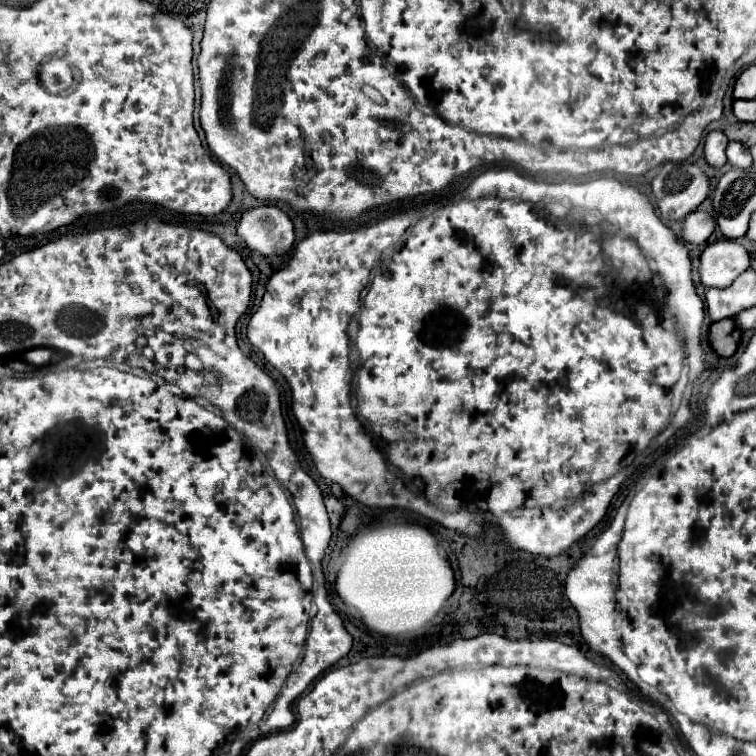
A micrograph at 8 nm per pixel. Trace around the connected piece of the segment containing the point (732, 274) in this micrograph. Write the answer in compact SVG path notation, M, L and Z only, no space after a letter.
M721 239L703 251L699 275L705 287L727 287L745 269L749 269L747 249L735 239Z

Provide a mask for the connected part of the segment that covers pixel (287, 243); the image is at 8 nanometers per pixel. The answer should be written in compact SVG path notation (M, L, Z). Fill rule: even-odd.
M261 205L247 209L241 215L237 233L245 239L247 247L257 253L287 253L293 247L293 223L283 209L275 205Z

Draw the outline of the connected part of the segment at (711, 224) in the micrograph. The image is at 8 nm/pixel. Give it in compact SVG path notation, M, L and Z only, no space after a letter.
M697 209L685 217L683 239L691 241L691 243L705 243L711 237L711 233L715 231L715 225L717 223L711 213Z

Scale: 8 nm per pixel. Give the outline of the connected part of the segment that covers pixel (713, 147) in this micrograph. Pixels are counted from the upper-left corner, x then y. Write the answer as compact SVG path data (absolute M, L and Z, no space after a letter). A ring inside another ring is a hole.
M711 131L705 139L705 159L711 167L723 167L727 163L725 157L725 147L729 139L725 137L723 131Z

